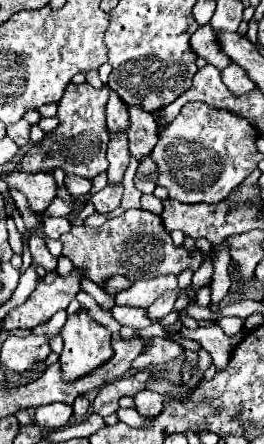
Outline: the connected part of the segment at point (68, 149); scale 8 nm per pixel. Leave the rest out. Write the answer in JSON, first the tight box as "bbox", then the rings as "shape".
{"bbox":[22,84,110,180],"shape":[[[70,84],[58,102],[58,118],[60,126],[46,134],[42,146],[34,146],[30,154],[22,162],[22,170],[26,172],[52,172],[54,168],[62,168],[64,172],[72,172],[76,176],[92,180],[100,172],[108,168],[106,150],[110,142],[110,134],[106,128],[106,102],[110,98],[110,88],[92,88],[90,84],[74,86]]]}

